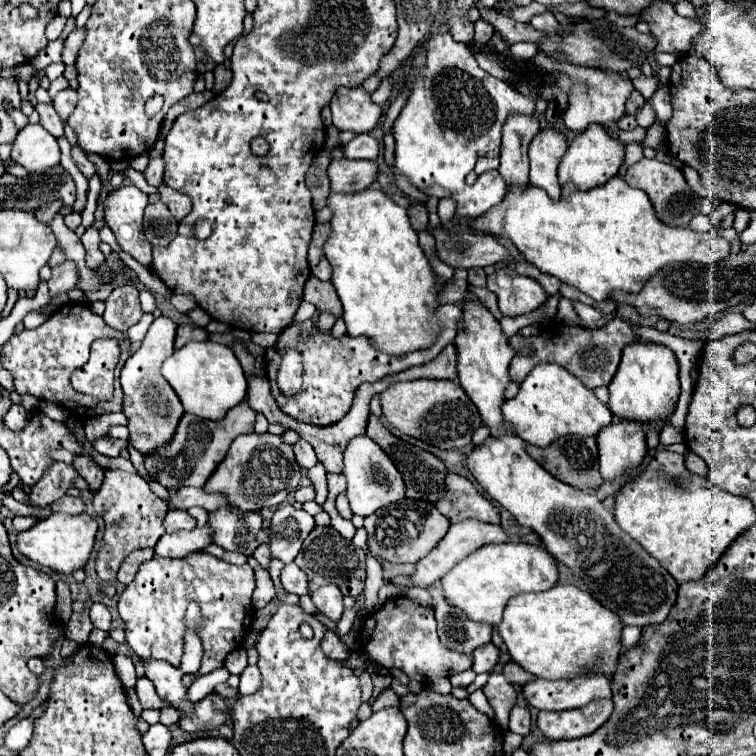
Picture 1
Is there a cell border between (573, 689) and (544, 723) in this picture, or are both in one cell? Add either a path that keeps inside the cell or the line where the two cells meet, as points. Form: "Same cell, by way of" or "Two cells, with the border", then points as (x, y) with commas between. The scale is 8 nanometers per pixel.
Two cells, with the border (540, 711), (573, 710), (576, 708), (582, 708), (582, 706), (586, 706), (586, 704), (589, 704), (592, 700), (606, 698), (611, 699)

